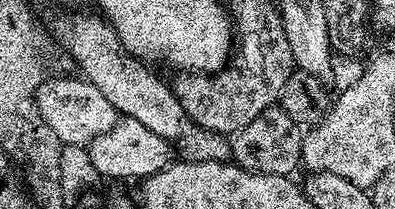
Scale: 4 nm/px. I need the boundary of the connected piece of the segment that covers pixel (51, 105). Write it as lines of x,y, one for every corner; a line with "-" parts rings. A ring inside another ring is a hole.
49,76
36,91
36,106
42,119
50,127
50,131
54,131
54,135
58,135
61,146
76,144
87,147
94,139
98,139
98,135
110,131
110,127
116,125
118,114
110,103
110,99
106,99
106,95
102,95
102,91
98,91
98,87
94,87
94,83
85,81
79,76
76,77

